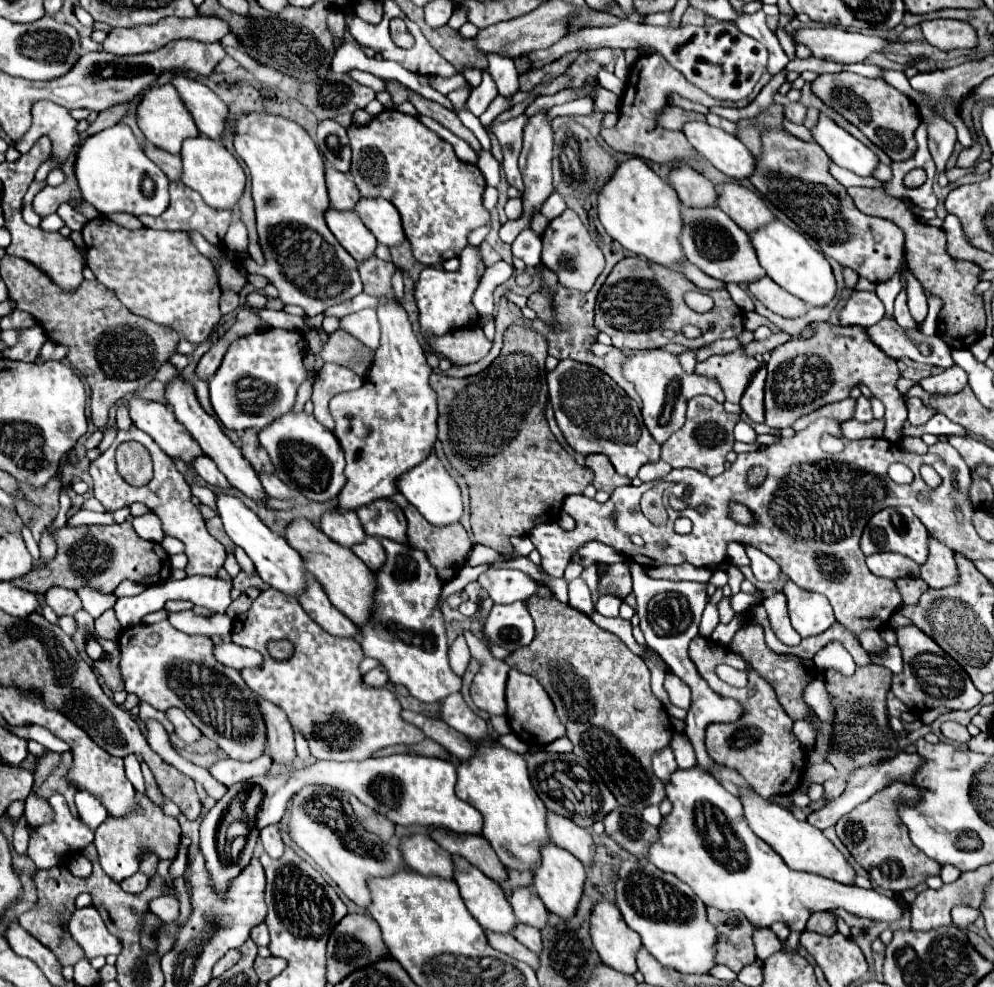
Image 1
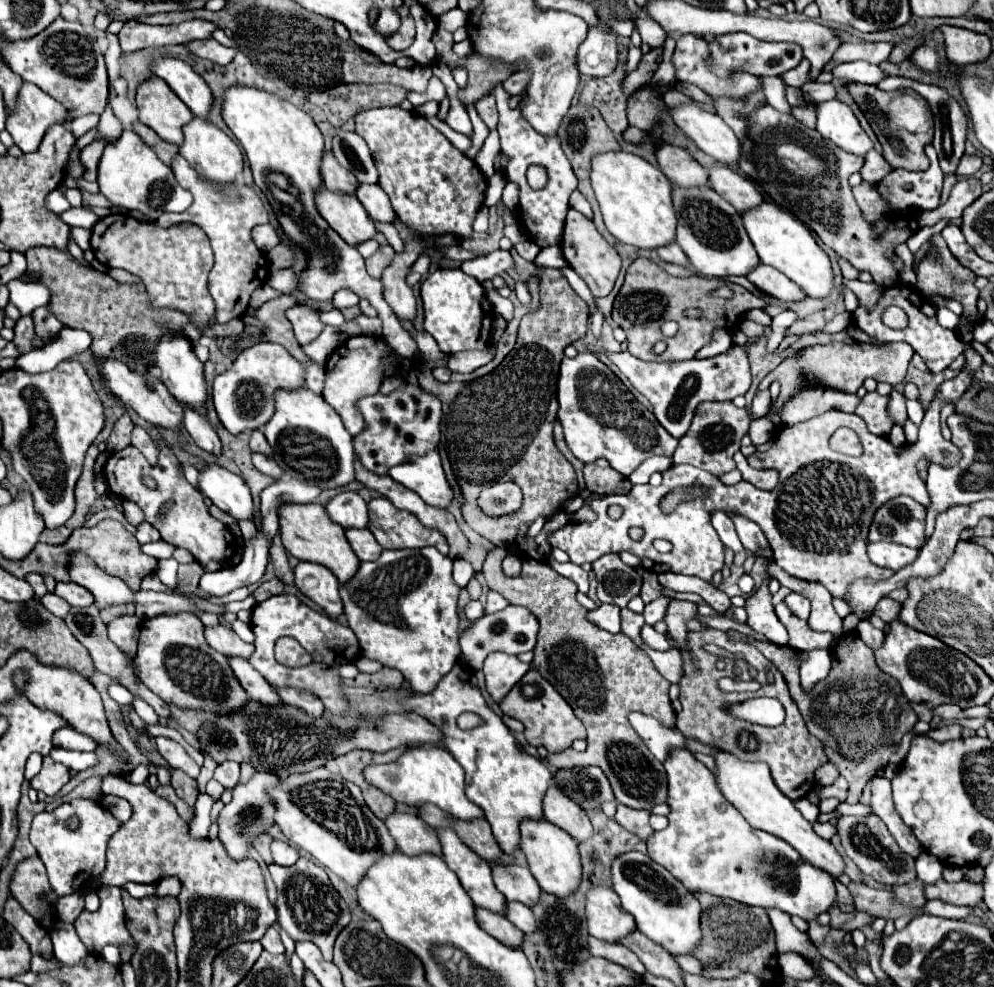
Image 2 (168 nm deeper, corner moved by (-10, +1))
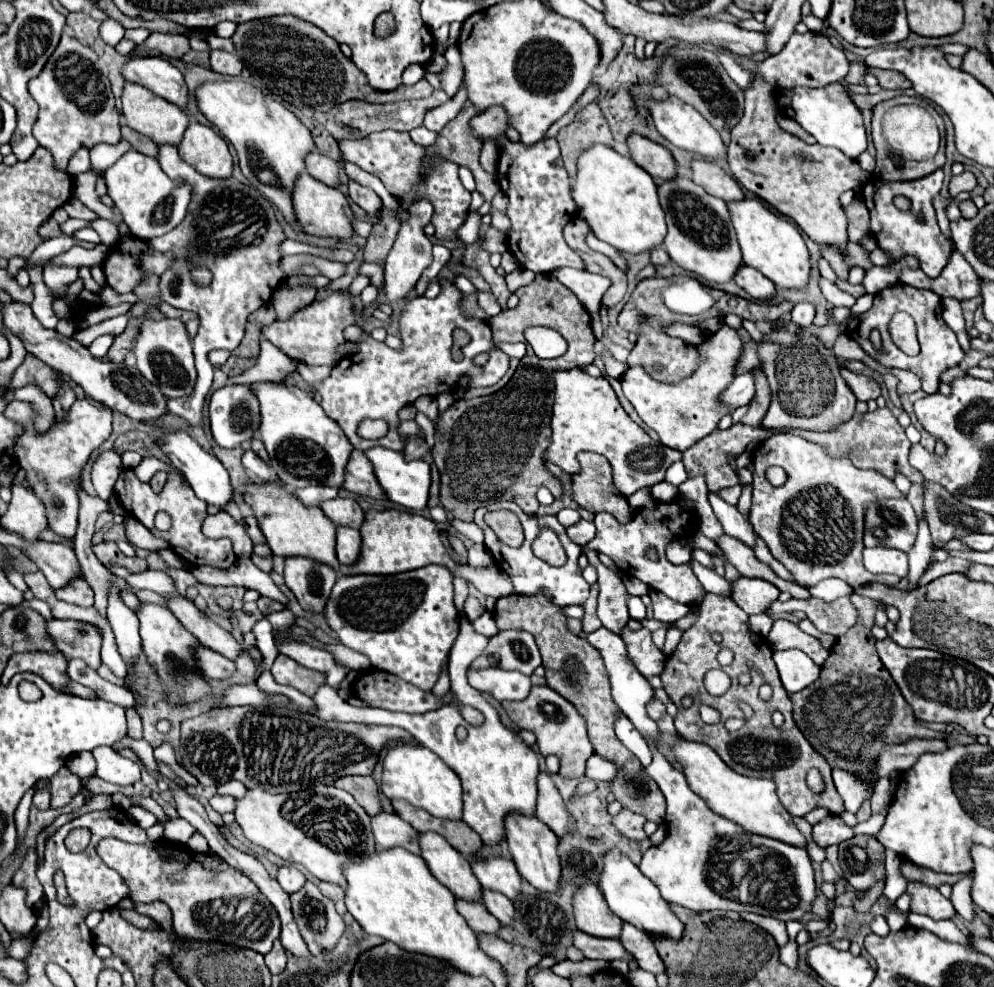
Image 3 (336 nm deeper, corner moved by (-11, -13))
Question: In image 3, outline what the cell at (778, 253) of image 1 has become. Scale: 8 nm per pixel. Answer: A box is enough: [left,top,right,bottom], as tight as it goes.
[727,198,811,288]

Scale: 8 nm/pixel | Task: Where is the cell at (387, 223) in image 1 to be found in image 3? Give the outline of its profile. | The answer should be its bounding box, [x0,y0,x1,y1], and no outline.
[349,180,383,216]

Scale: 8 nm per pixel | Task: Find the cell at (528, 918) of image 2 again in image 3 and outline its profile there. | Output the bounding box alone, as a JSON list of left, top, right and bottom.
[481,888,515,924]

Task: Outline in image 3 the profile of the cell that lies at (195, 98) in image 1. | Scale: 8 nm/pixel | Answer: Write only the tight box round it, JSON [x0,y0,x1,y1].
[121,56,187,108]

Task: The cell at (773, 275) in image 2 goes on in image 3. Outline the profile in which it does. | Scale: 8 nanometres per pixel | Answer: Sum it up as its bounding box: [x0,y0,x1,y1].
[733,264,775,300]

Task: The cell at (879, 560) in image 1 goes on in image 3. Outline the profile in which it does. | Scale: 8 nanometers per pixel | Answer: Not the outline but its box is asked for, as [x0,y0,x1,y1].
[863,548,909,578]

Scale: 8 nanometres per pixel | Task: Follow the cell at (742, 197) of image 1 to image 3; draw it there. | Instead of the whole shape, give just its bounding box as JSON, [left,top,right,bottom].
[691,160,743,202]

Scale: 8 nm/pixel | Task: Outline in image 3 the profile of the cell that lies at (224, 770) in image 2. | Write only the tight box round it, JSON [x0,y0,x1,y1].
[209,796,235,814]

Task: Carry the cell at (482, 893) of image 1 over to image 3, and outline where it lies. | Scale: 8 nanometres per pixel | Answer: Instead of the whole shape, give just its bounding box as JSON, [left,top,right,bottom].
[419,832,481,900]

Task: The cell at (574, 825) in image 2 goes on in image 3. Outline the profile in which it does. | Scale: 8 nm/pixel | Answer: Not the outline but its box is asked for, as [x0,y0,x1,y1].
[535,772,575,836]

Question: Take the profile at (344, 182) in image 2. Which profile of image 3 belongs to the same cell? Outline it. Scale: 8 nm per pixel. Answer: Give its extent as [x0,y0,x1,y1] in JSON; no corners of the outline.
[305,150,339,188]

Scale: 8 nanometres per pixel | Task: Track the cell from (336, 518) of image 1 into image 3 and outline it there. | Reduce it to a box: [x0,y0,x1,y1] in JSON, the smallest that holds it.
[321,498,363,528]

